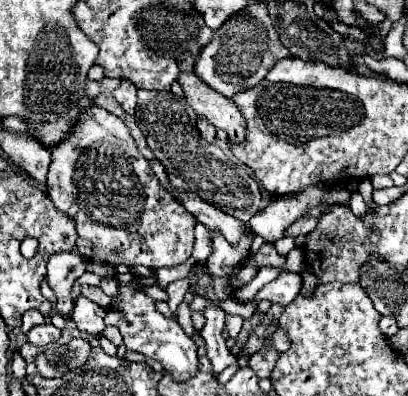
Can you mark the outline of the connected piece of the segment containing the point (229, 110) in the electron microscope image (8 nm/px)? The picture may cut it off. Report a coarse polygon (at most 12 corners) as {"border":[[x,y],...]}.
{"border":[[195,72],[177,80],[187,104],[229,140],[245,138],[235,102],[211,92]]}

